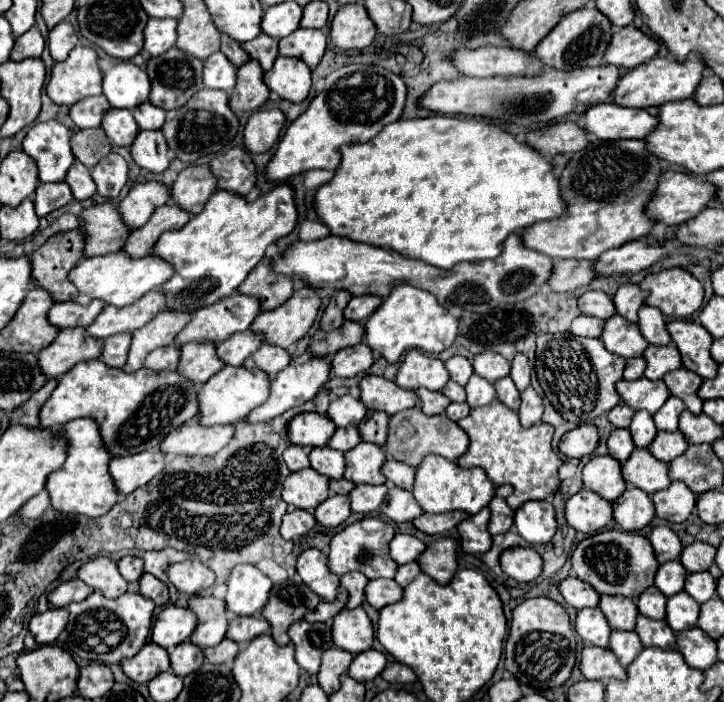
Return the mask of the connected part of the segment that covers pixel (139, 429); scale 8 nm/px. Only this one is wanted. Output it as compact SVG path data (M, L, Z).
M100 360L82 362L76 364L70 372L66 372L60 380L50 398L40 408L40 428L58 428L64 422L76 420L76 418L92 418L96 420L100 428L102 442L112 458L138 454L144 450L154 450L160 444L160 438L168 434L168 430L180 426L182 422L196 416L196 390L198 386L192 386L186 378L180 378L176 372L160 372L140 368L136 374L124 374L120 368L106 368L100 364Z

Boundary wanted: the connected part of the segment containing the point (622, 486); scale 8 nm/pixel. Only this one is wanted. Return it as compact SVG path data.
M594 456L584 466L584 486L610 502L620 498L626 490L626 482L620 474L620 462L612 456Z

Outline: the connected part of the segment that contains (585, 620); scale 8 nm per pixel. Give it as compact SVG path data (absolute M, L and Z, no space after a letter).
M582 608L576 616L576 632L582 636L584 644L606 648L612 628L608 626L608 620L598 608Z

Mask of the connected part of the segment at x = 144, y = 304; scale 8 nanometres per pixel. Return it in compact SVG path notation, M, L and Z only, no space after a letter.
M150 290L130 306L122 306L122 308L104 306L100 316L96 316L96 320L86 328L86 332L92 338L100 338L100 340L106 340L120 332L132 334L134 330L148 324L158 312L160 312L160 292Z

